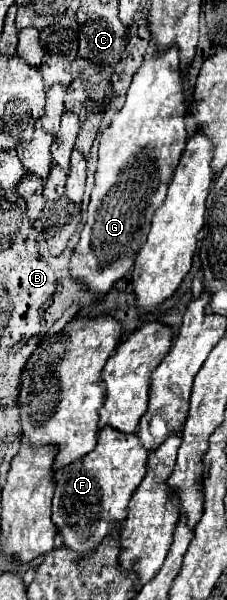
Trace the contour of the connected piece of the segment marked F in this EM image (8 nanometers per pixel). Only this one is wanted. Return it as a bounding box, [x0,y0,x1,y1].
[52,427,148,555]

